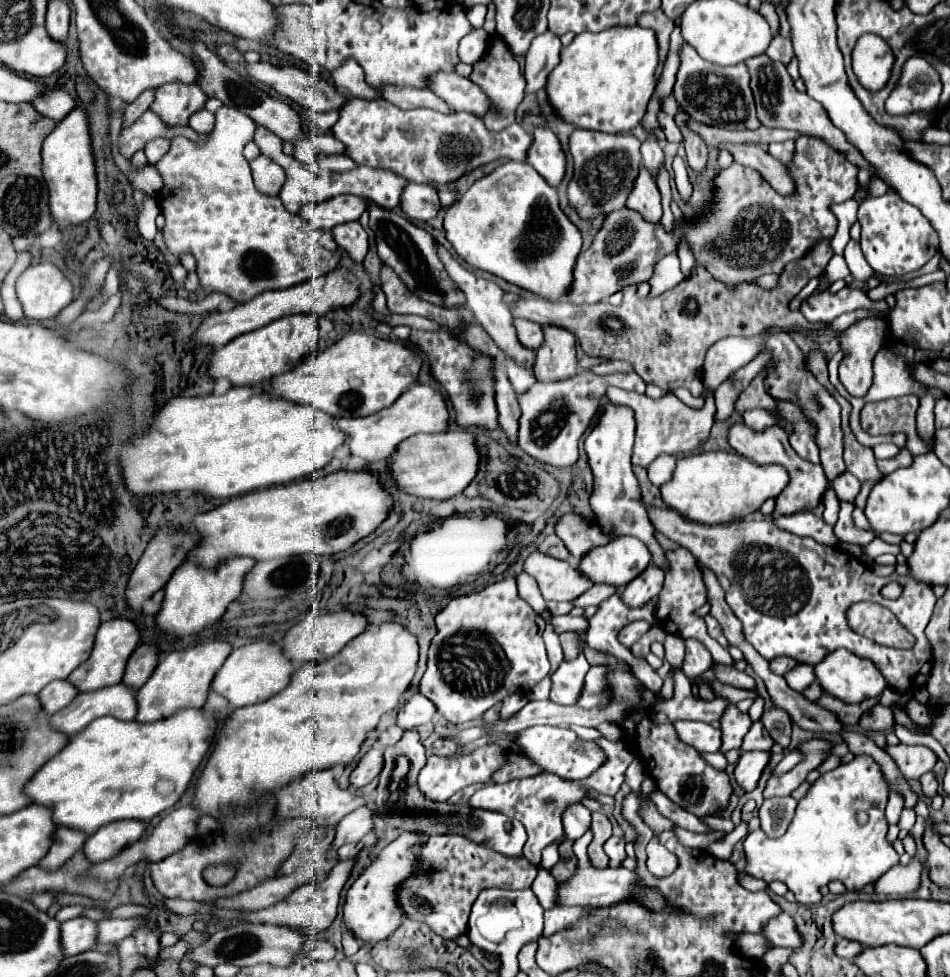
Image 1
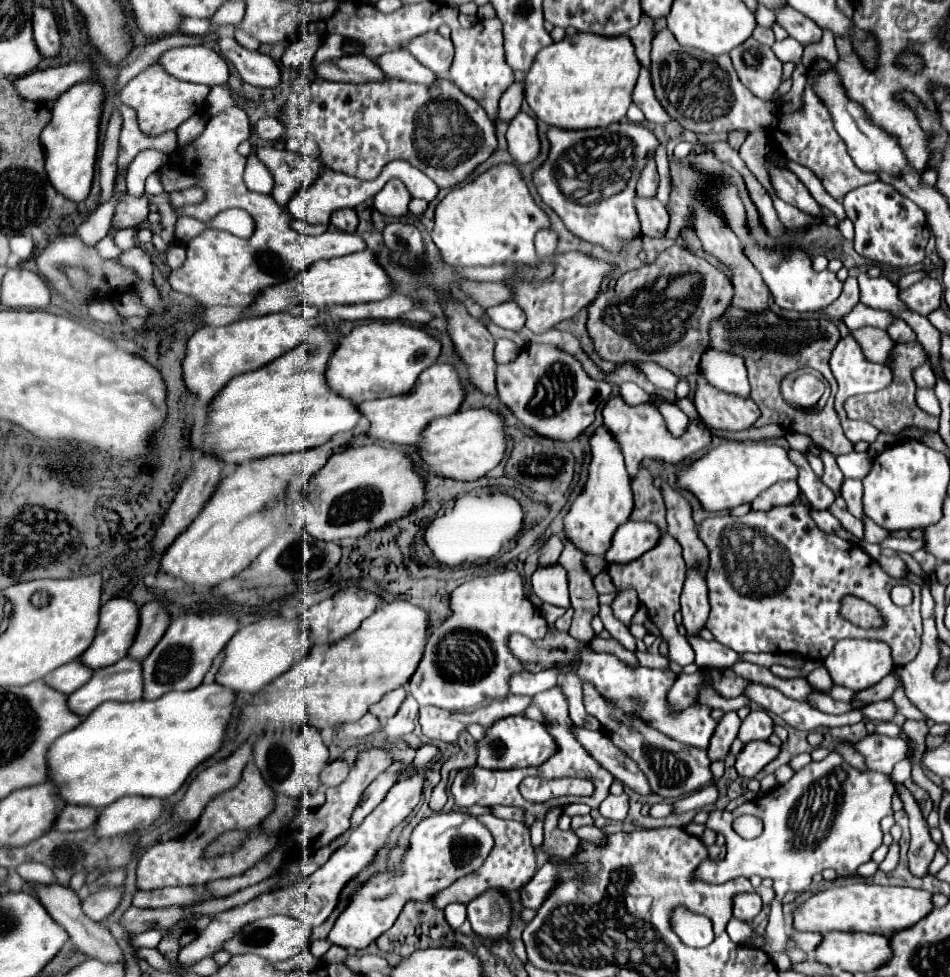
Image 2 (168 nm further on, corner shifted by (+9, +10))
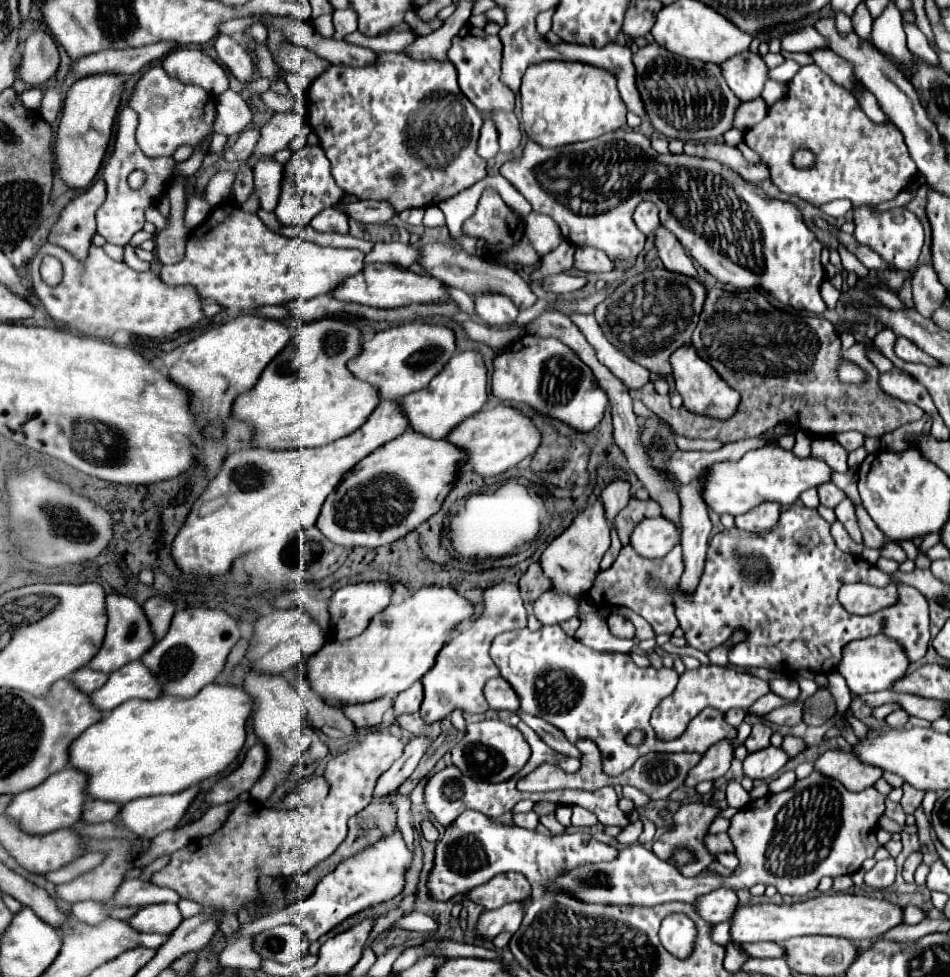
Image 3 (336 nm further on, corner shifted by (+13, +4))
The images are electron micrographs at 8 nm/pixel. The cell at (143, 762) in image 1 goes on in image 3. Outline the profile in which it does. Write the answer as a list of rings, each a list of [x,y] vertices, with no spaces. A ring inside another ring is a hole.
[[[204,686],[194,698],[170,698],[162,696],[156,700],[128,700],[122,706],[104,714],[98,724],[86,728],[70,744],[70,766],[86,774],[86,796],[102,802],[126,804],[142,796],[176,794],[204,778],[222,772],[240,752],[246,738],[246,720],[252,714],[252,698],[238,686]]]

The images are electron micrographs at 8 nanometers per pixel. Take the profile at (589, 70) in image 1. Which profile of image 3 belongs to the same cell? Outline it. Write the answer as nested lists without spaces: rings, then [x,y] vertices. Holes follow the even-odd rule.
[[[538,62],[534,66],[528,66],[520,86],[520,100],[524,130],[534,142],[544,148],[592,140],[626,126],[626,106],[618,94],[614,74],[598,66],[586,66],[584,62]]]

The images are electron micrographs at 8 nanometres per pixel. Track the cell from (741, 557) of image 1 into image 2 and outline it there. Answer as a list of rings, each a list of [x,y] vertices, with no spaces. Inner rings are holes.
[[[796,502],[796,504],[772,508],[772,510],[768,510],[768,512],[748,512],[746,516],[740,516],[740,518],[736,518],[736,516],[732,516],[732,514],[714,516],[714,518],[708,518],[708,520],[704,520],[704,522],[700,524],[698,534],[700,534],[702,542],[704,542],[706,548],[708,548],[708,566],[710,566],[710,568],[708,568],[710,616],[708,616],[706,624],[704,624],[704,628],[708,628],[708,630],[714,634],[714,640],[716,640],[716,642],[720,642],[720,644],[732,648],[734,652],[738,652],[738,654],[744,654],[744,652],[770,652],[770,654],[776,654],[776,652],[780,652],[780,650],[786,650],[786,652],[796,652],[796,654],[798,654],[800,658],[804,658],[804,660],[818,660],[818,662],[822,662],[822,660],[832,652],[834,644],[836,644],[838,640],[842,640],[842,638],[872,638],[872,640],[882,640],[882,642],[890,644],[892,656],[894,656],[894,664],[896,664],[896,666],[908,664],[908,662],[914,660],[916,654],[920,652],[920,638],[922,638],[920,586],[914,584],[914,582],[910,582],[910,580],[894,580],[892,576],[888,576],[888,574],[882,570],[882,566],[880,566],[874,558],[870,558],[856,542],[848,542],[848,540],[842,540],[842,538],[836,536],[836,534],[826,534],[826,532],[822,532],[822,530],[816,526],[816,522],[812,520],[812,516],[810,516],[810,506],[808,506],[808,504]],[[900,582],[906,582],[906,584],[912,588],[912,592],[914,592],[912,604],[910,604],[910,606],[904,606],[904,608],[896,606],[896,604],[890,600],[890,590],[892,590],[892,586],[894,586],[894,584],[900,584]],[[846,596],[854,596],[854,598],[860,598],[860,600],[864,600],[864,602],[876,606],[878,612],[880,612],[880,616],[882,616],[882,620],[884,620],[884,624],[882,624],[880,628],[868,628],[868,630],[866,630],[866,628],[860,628],[860,626],[848,622],[848,620],[840,614],[840,606],[842,606],[842,600],[844,600]],[[778,632],[784,632],[784,634],[788,632],[788,634],[790,634],[788,640],[778,640],[778,638],[776,638]]]

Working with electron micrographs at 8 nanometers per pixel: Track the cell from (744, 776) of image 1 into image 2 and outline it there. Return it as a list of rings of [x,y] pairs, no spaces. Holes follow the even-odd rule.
[[[748,742],[736,760],[736,770],[740,776],[754,778],[766,764],[776,760],[780,754],[780,746],[770,742]]]

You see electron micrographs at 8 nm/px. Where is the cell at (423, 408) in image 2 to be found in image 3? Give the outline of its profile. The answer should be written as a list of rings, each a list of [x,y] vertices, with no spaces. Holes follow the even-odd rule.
[[[478,352],[456,354],[440,374],[432,378],[428,388],[408,394],[400,400],[400,410],[410,422],[410,430],[420,430],[428,438],[444,438],[458,422],[476,414],[486,402],[486,366]]]

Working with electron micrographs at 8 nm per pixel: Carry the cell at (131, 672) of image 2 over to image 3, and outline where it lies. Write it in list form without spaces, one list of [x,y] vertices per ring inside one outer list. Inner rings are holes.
[[[128,662],[120,670],[112,672],[106,684],[90,696],[90,702],[100,712],[110,712],[126,700],[154,700],[160,696],[160,686],[150,670],[140,662]]]

